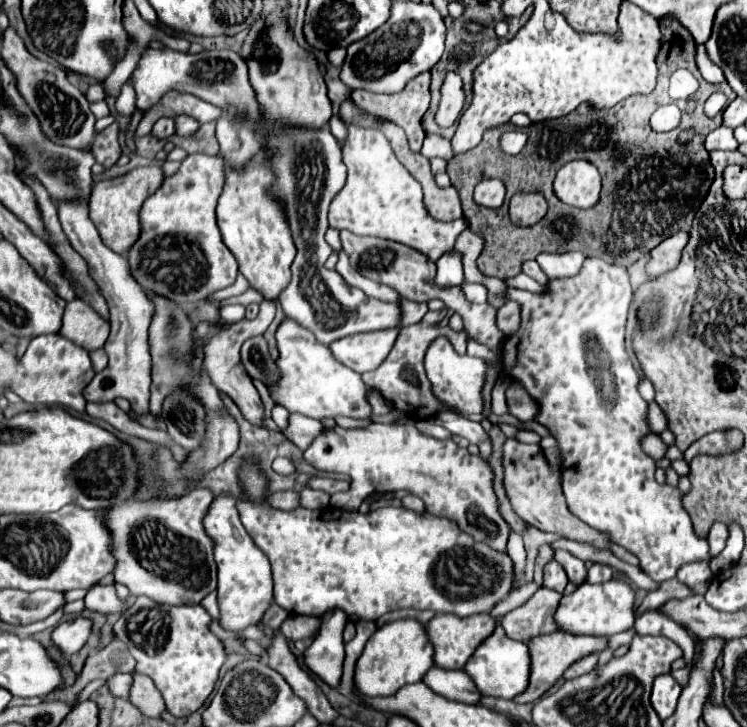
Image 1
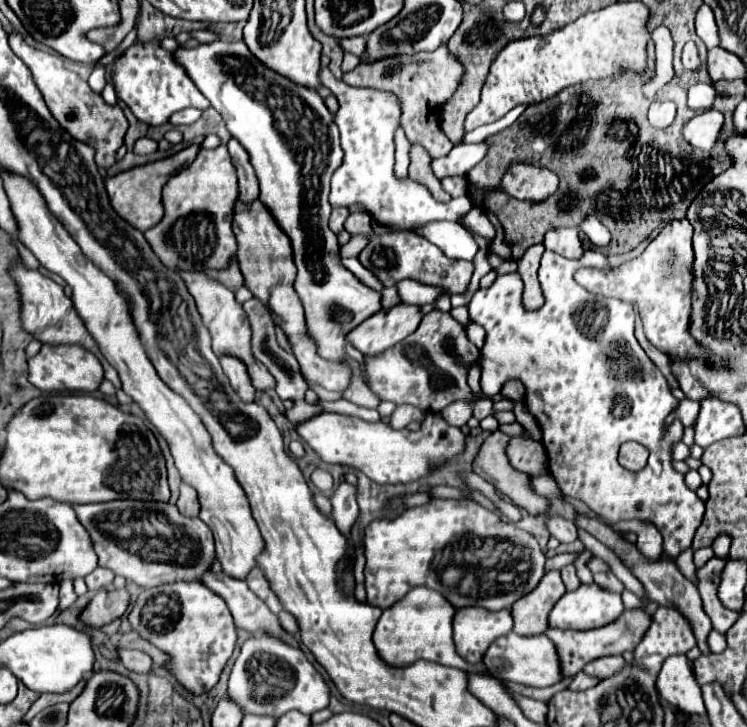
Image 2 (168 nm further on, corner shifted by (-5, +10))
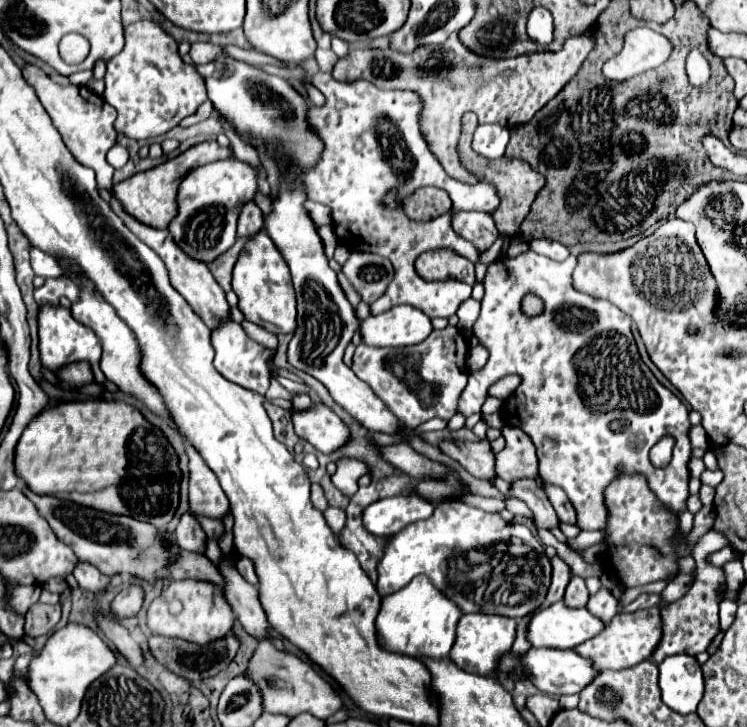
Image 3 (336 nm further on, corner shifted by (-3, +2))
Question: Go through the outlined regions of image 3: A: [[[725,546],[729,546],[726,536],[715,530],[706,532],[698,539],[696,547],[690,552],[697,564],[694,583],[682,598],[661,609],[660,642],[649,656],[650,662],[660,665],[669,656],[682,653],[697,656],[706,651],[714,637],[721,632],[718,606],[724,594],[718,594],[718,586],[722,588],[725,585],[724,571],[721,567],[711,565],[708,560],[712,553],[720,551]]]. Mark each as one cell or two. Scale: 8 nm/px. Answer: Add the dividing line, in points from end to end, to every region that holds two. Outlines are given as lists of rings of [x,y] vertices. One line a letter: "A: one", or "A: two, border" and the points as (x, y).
A: one

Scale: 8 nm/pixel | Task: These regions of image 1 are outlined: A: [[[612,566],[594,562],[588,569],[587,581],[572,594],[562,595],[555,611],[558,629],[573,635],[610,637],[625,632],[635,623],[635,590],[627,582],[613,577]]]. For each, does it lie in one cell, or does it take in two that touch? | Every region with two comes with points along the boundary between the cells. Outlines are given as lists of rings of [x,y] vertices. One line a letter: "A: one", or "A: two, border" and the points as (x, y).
A: two, border (612, 576), (601, 583), (590, 583), (588, 580)

